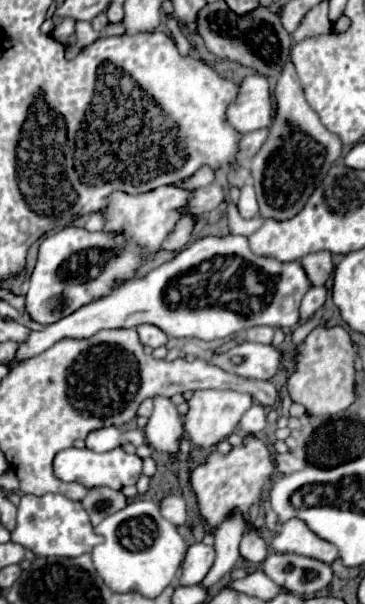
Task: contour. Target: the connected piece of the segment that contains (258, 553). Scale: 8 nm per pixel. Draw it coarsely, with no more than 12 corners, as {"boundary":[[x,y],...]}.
{"boundary":[[254,528],[244,534],[240,554],[250,562],[268,556],[268,544]]}

